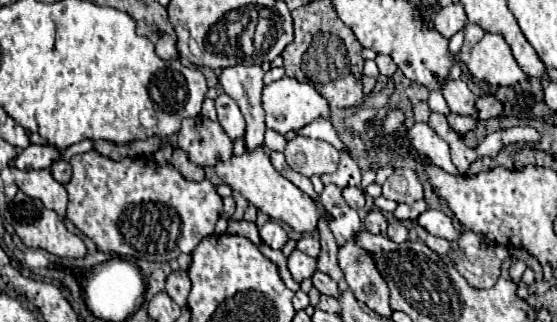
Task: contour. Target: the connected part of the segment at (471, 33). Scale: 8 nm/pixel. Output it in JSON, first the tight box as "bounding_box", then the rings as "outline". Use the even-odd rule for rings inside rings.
{"bounding_box":[458,23,486,61],"outline":[[[468,23],[468,25],[464,27],[464,35],[466,35],[466,37],[464,37],[462,51],[460,51],[460,55],[458,55],[462,61],[466,61],[466,59],[468,59],[470,49],[472,49],[472,47],[474,47],[482,37],[484,37],[484,33],[486,33],[484,29],[480,29],[478,25],[472,25],[472,23]]]}

